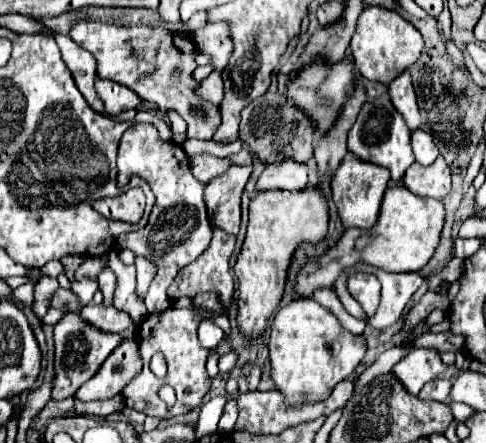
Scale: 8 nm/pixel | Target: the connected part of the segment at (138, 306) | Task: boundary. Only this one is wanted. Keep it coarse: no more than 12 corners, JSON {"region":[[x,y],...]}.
{"region":[[107,253],[107,267],[117,275],[113,307],[129,313],[135,325],[147,317],[135,295],[135,265],[119,253]]}

